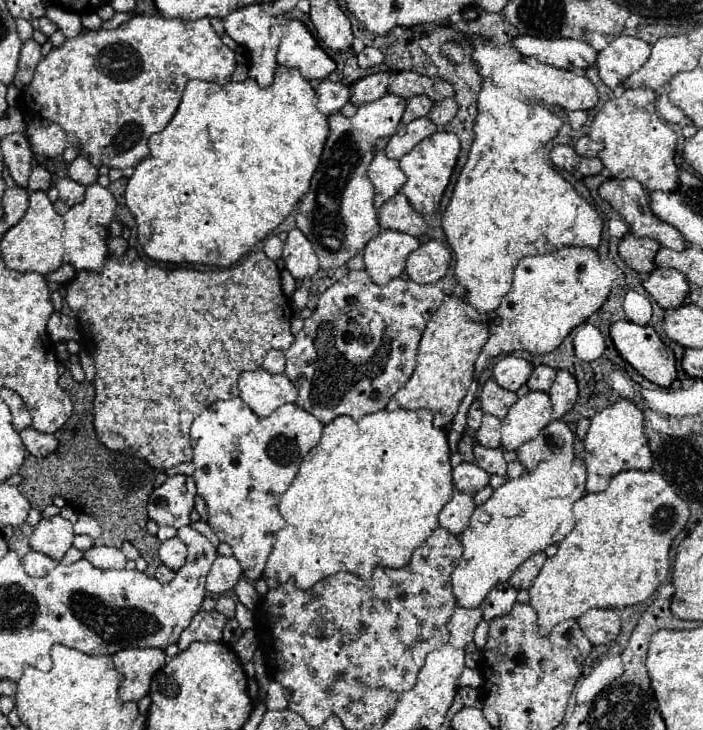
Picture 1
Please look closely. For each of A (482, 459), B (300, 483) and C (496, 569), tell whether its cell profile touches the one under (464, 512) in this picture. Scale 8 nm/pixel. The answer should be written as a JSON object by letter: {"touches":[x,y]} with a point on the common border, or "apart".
{"A":"apart","B":{"touches":[444,505]},"C":{"touches":[469,520]}}

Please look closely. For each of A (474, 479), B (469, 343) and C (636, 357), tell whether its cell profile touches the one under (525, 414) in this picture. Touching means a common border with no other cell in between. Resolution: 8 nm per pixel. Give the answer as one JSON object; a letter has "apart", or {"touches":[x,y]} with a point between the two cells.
{"A":"apart","B":"apart","C":"apart"}

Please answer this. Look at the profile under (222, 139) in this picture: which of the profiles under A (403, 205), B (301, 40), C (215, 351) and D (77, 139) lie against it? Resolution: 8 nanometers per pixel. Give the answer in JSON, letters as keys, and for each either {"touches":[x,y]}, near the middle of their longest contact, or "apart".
{"A":"apart","B":{"touches":[296,69]},"C":{"touches":[238,260]},"D":{"touches":[174,113]}}

